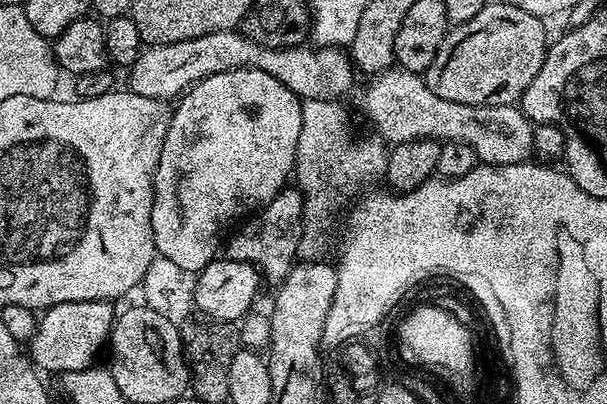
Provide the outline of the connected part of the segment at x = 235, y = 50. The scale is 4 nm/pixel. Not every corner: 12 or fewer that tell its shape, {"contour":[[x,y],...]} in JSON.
{"contour":[[235,29],[141,49],[126,86],[176,100],[202,79],[266,72],[301,100],[343,99],[352,59],[275,50]]}

